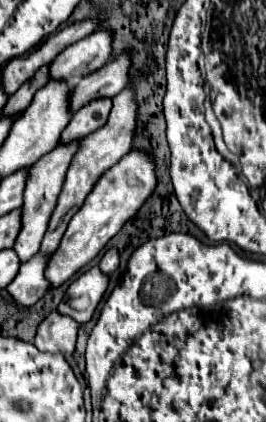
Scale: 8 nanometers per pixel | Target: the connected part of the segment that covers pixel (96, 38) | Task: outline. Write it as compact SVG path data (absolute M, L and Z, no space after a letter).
M95 31L85 39L69 45L55 57L51 65L51 79L65 79L69 83L75 83L81 77L103 67L109 61L111 53L113 31Z

